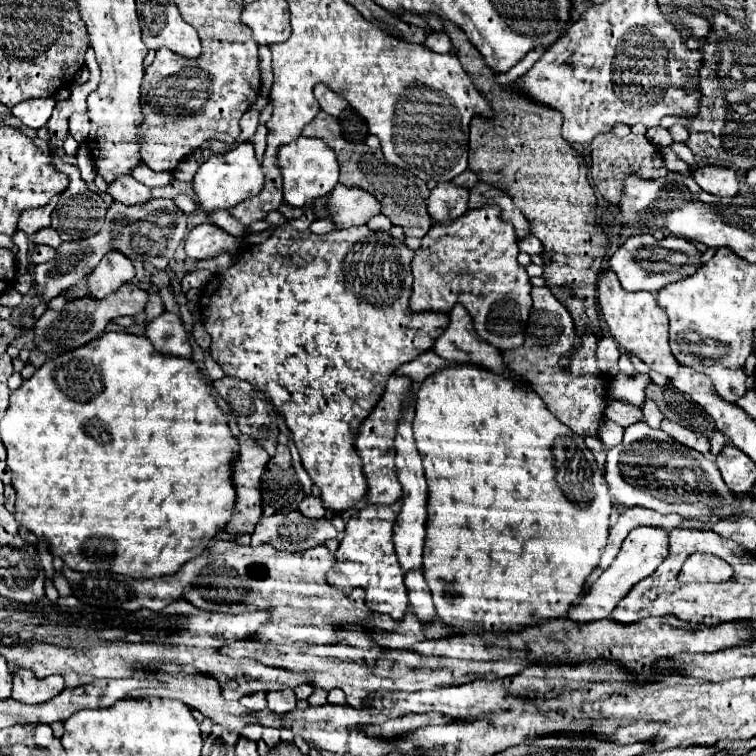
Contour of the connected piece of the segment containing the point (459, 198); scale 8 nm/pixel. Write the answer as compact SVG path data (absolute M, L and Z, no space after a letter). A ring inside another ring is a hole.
M453 181L439 183L427 199L431 219L437 223L449 223L461 217L467 211L467 193L469 187L465 185L455 185Z

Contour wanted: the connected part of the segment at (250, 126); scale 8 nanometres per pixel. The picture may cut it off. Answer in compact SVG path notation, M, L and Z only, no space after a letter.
M247 111L245 115L243 115L243 119L241 119L241 141L245 141L245 139L251 139L253 137L253 133L257 131L257 123L259 123L259 115L257 113L251 113L251 111Z

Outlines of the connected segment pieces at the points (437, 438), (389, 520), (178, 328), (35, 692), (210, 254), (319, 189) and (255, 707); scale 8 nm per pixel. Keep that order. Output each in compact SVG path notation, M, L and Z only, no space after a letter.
M453 365L443 367L429 375L417 391L415 399L415 419L413 433L417 441L417 449L423 459L425 479L429 485L429 501L427 501L427 537L423 551L423 573L427 585L433 593L433 603L437 609L437 617L457 629L459 633L483 633L483 631L519 631L519 627L535 625L541 619L565 617L569 607L577 601L583 591L589 573L599 565L599 557L605 551L607 535L609 535L609 517L613 509L613 501L603 479L603 473L587 449L583 437L571 433L567 425L563 425L555 415L547 409L543 399L527 389L523 383L515 383L511 377L503 377L499 373L491 373L489 369L477 365Z
M401 503L395 505L367 505L359 509L345 525L345 533L341 539L341 545L335 553L337 563L327 573L327 581L345 593L349 593L353 587L365 589L365 603L375 613L389 613L393 619L403 619L409 601L407 601L407 589L403 585L403 569L395 555L393 545L393 521L399 513Z
M165 311L155 321L151 321L145 329L147 339L153 343L153 347L159 353L165 355L177 355L177 357L191 357L191 345L189 337L175 313Z
M19 669L13 677L13 693L11 697L23 703L43 703L53 699L65 689L61 675L49 675L49 677L35 677L29 673L29 669Z
M201 223L185 239L185 253L191 259L213 259L219 251L235 251L241 241L213 223Z
M297 137L279 149L279 167L283 171L283 199L293 207L305 207L329 193L339 179L339 163L335 151L317 137Z
M257 691L257 693L249 693L249 695L243 695L239 699L241 705L245 705L249 711L261 711L267 707L267 701L265 701L265 691Z

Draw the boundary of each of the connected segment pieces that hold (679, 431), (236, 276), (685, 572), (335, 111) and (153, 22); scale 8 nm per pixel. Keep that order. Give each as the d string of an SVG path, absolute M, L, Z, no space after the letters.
M663 419L661 429L663 429L667 435L671 435L677 443L681 443L681 445L687 445L687 447L699 451L699 453L707 453L707 451L709 451L709 437L699 435L699 433L687 429L687 427L681 427L679 423L673 423L673 421L669 421L669 419Z
M367 225L349 227L349 229L343 229L343 231L331 231L331 233L325 233L325 235L297 233L297 235L291 235L291 237L269 237L267 241L263 241L259 245L245 247L237 255L237 261L229 269L225 269L223 273L213 275L211 281L205 285L205 289L201 293L201 319L203 319L207 333L211 335L211 347L209 347L211 357L221 365L225 375L245 379L255 389L259 389L259 391L263 391L271 397L273 405L279 409L281 417L285 419L285 425L291 431L291 439L293 439L293 443L295 443L295 447L301 455L301 463L303 463L305 471L309 473L311 481L321 489L323 507L331 509L333 513L343 513L343 511L351 509L367 493L367 483L365 483L365 477L363 477L363 471L361 471L363 463L357 457L355 447L353 447L353 439L355 439L359 421L363 421L371 413L375 403L379 401L389 375L399 365L409 363L417 355L421 355L423 351L431 349L433 341L449 325L449 315L443 313L443 311L411 313L411 309L409 309L409 295L411 295L411 281L413 281L411 259L413 259L413 251L403 241L393 239L389 233L371 231Z
M693 553L685 561L685 565L677 577L681 583L703 583L703 581L723 583L733 577L733 569L731 569L731 565L727 565L725 561L721 561L715 555Z
M319 83L319 85L315 87L315 99L319 101L319 105L321 105L321 109L323 109L325 113L335 115L335 117L347 107L347 101L343 101L343 97L339 97L339 93L335 93L333 89L329 89L329 87L323 85L323 83Z
M151 1L145 5L137 5L139 23L143 31L143 41L149 49L167 47L181 57L199 57L201 43L197 31L183 21L175 3Z

